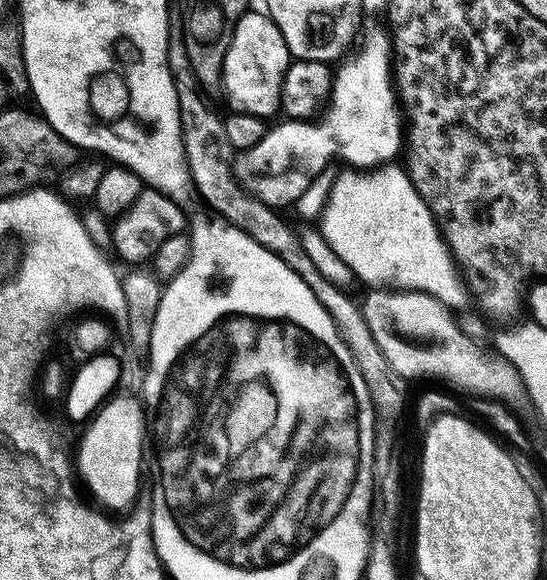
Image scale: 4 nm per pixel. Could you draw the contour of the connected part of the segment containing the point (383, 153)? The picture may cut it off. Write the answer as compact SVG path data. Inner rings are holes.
M369 25L365 26L357 48L337 66L339 69L336 69L332 77L328 104L321 116L317 119L282 119L275 129L274 126L267 128L264 139L260 139L256 147L241 150L235 156L232 164L236 179L243 189L247 189L253 197L260 199L264 204L271 207L293 206L304 191L307 191L312 181L334 163L330 161L336 160L337 157L347 161L350 164L347 166L366 171L371 167L382 167L393 162L394 156L401 151L404 113L396 96L395 82L392 80L392 37L389 32L382 33L380 26Z

